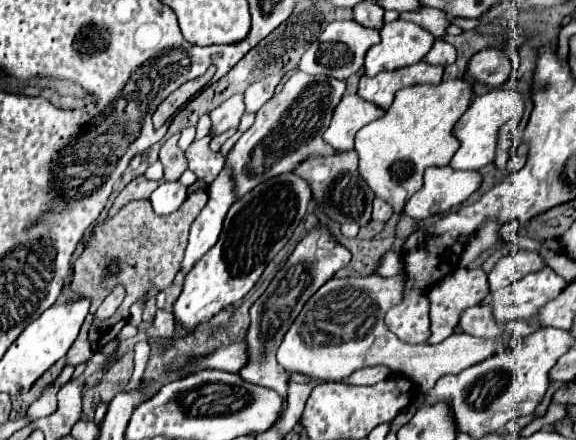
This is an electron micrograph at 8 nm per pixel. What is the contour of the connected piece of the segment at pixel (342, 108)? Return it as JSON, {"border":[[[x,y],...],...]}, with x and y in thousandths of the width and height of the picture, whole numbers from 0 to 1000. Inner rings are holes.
{"border":[[[597,214],[590,236],[580,245],[563,318],[580,341],[611,341],[618,300],[656,264],[667,264],[663,245],[656,250],[646,232],[628,227],[622,214]]]}

